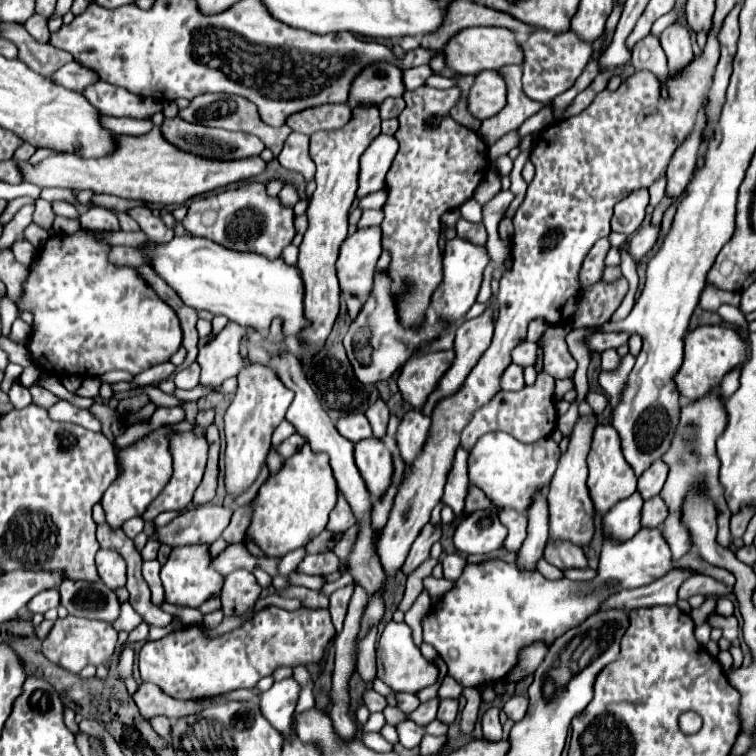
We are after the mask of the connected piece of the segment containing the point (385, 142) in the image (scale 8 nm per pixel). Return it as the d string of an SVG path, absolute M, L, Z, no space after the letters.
M379 134L371 146L361 156L359 172L359 190L357 196L363 198L369 192L377 192L385 186L385 174L397 154L397 140L387 134Z

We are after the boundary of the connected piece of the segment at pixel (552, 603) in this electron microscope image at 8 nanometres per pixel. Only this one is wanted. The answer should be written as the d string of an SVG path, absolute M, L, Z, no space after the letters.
M643 528L631 540L619 544L611 538L603 542L597 576L589 582L573 582L569 578L547 580L537 570L523 574L519 566L503 560L467 564L455 586L423 618L423 642L431 644L447 664L447 674L463 688L479 688L487 682L505 678L519 660L523 646L543 642L551 646L555 638L585 622L607 598L619 590L647 586L665 576L671 568L693 568L727 586L735 584L729 570L715 568L699 554L689 552L681 560L671 560L671 550L659 528Z

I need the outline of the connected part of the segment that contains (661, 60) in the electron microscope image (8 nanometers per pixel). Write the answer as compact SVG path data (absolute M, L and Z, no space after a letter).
M649 34L641 42L635 44L631 64L637 72L647 70L647 72L655 74L661 84L661 94L667 94L667 74L669 74L667 58L665 58L665 52L663 52L657 36Z

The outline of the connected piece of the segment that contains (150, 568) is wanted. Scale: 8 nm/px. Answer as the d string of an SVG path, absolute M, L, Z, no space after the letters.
M149 560L149 562L143 562L143 578L145 582L149 584L149 590L153 594L153 602L155 604L163 604L165 598L163 598L163 584L161 584L161 578L159 578L159 560Z

